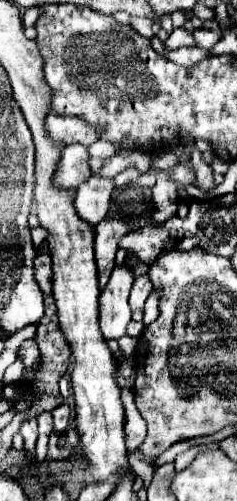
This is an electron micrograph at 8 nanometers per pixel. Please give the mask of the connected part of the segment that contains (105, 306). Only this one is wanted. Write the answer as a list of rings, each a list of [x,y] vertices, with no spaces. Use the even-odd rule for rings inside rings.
[[[114,267],[110,281],[100,293],[100,329],[106,341],[118,341],[126,335],[126,327],[132,319],[128,305],[132,281],[134,277],[128,267]]]

